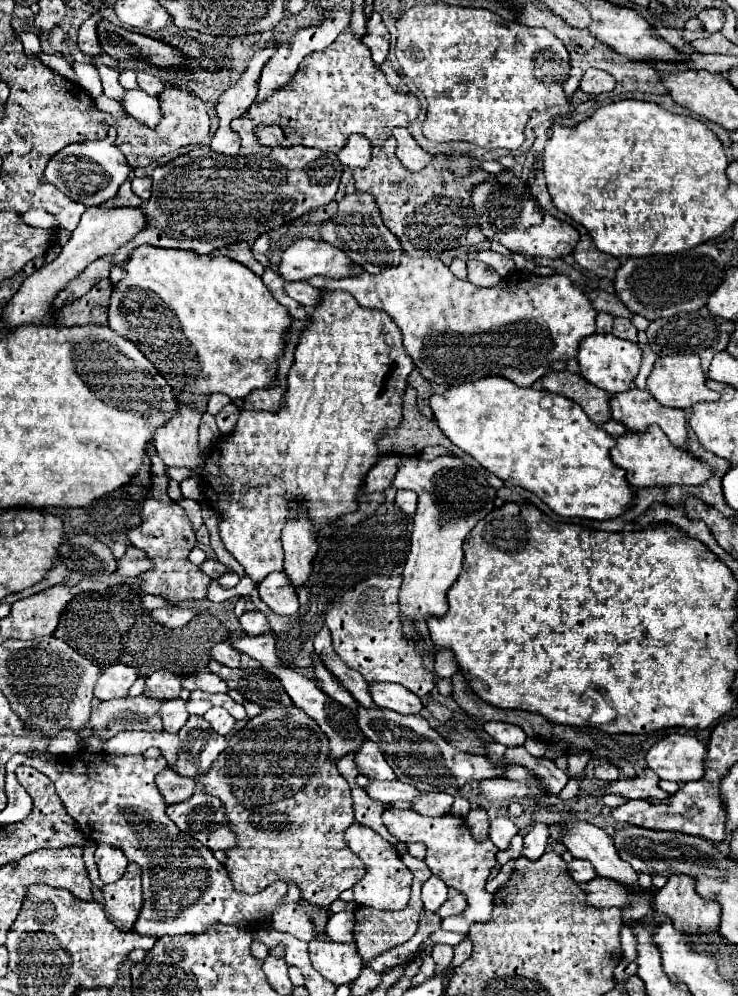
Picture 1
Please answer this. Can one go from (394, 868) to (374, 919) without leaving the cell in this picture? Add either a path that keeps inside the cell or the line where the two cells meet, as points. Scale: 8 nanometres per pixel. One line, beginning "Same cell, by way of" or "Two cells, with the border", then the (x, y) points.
Two cells, with the border (359, 905), (387, 911), (403, 910), (403, 907), (407, 906), (411, 898), (413, 874), (409, 868), (404, 866), (402, 860)

